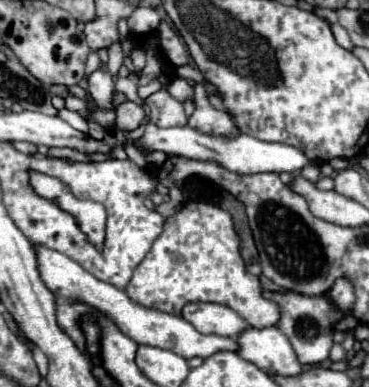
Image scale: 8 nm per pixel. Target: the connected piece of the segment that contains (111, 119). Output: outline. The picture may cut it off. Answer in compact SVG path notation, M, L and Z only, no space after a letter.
M97 109L93 115L89 115L87 119L91 119L91 121L97 121L97 123L101 123L103 127L113 127L115 125L115 113L113 111L101 111L101 109Z

